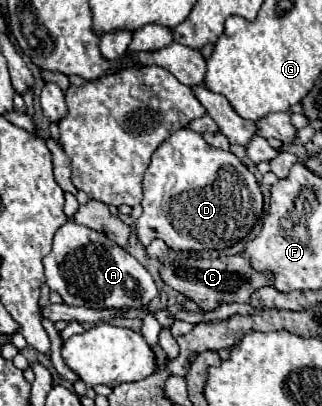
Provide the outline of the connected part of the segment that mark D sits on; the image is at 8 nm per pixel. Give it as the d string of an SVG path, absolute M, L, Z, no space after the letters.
M181 128L173 132L153 154L149 168L143 176L143 214L137 220L137 236L143 246L161 238L173 250L221 250L247 236L263 212L263 194L255 176L247 166L229 150L209 146L201 134Z

